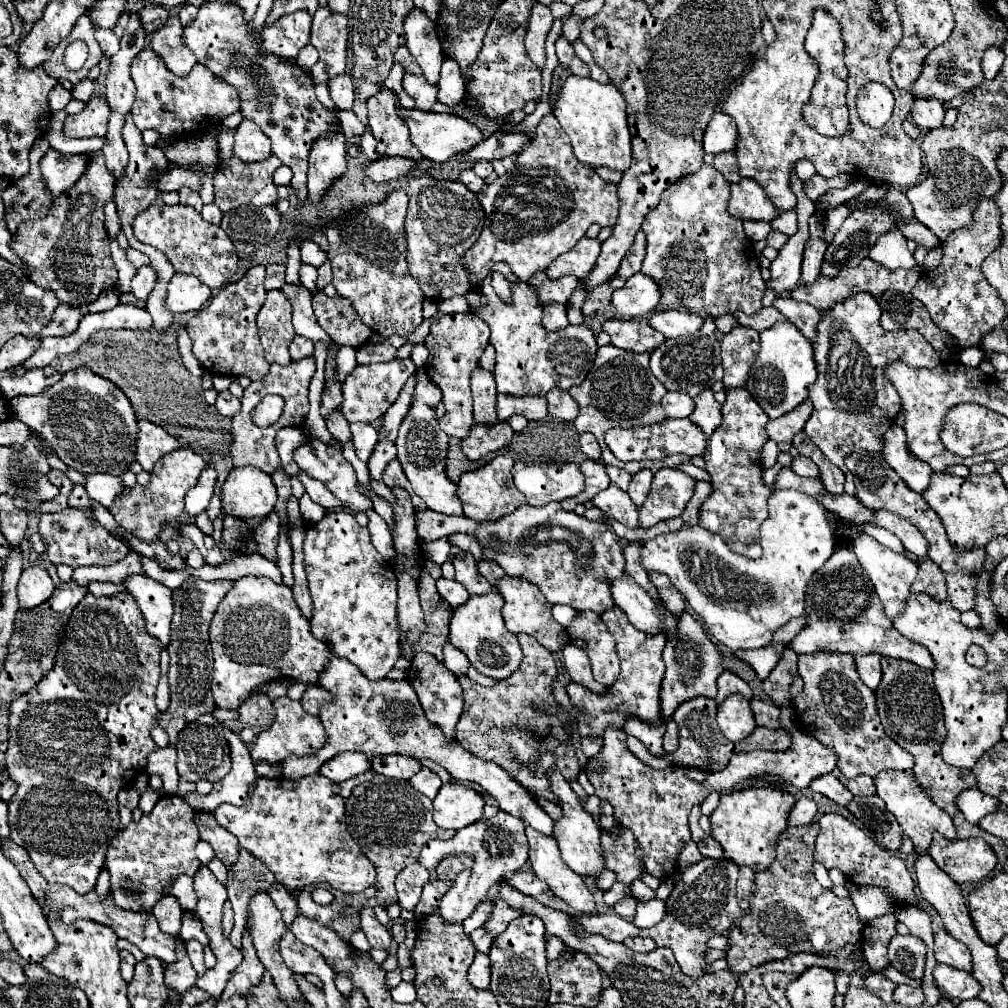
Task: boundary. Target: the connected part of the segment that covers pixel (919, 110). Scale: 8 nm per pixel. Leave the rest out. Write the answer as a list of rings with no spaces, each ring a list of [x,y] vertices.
[[[916,99],[910,109],[910,119],[920,129],[936,129],[942,125],[944,119],[944,107],[938,99]]]

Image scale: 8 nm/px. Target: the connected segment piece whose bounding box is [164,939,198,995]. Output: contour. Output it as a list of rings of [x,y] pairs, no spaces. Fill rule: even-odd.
[[[182,939],[178,943],[178,947],[176,947],[176,955],[178,955],[178,961],[166,965],[164,977],[166,977],[166,987],[168,989],[176,989],[182,995],[190,987],[196,985],[196,977],[198,975],[196,975],[190,959],[186,955],[186,947],[184,947],[184,941]]]

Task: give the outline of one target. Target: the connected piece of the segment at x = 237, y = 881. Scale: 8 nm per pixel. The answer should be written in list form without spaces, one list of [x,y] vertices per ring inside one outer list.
[[[240,849],[238,861],[234,863],[234,867],[228,869],[228,881],[226,881],[228,901],[232,903],[232,909],[236,915],[236,923],[230,933],[230,941],[236,949],[242,948],[244,911],[248,911],[250,895],[254,895],[256,891],[268,891],[274,881],[276,879],[272,871],[262,861],[258,861],[246,849]]]

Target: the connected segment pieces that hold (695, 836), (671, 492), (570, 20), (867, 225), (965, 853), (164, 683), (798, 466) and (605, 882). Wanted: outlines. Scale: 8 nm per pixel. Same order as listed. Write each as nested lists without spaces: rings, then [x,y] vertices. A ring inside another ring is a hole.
[[[694,807],[688,815],[690,819],[690,833],[692,833],[692,841],[698,845],[702,857],[710,857],[710,859],[722,859],[722,849],[720,845],[700,829],[698,819],[700,819],[700,807]]]
[[[660,469],[652,489],[638,509],[638,527],[654,527],[658,521],[680,517],[694,493],[694,479],[678,469]]]
[[[566,15],[564,17],[564,37],[568,41],[576,41],[580,39],[580,27],[582,27],[582,19],[576,15]]]
[[[890,187],[890,191],[886,193],[886,199],[878,201],[878,207],[874,209],[856,209],[848,215],[848,219],[842,223],[840,231],[836,231],[832,243],[826,249],[822,267],[820,267],[820,275],[824,277],[836,277],[840,269],[844,267],[858,267],[858,263],[862,259],[868,257],[868,249],[876,243],[876,239],[886,233],[888,229],[894,229],[894,223],[898,219],[908,219],[914,217],[914,209],[910,205],[910,201],[906,199],[902,189],[894,189]]]
[[[934,835],[932,849],[928,849],[928,853],[930,851],[936,865],[946,871],[958,885],[986,879],[998,861],[990,845],[982,839],[948,841],[942,835]]]
[[[162,648],[160,653],[160,680],[158,683],[157,691],[155,693],[155,703],[159,710],[165,711],[168,709],[170,704],[170,690],[169,690],[169,683],[168,683],[168,671],[169,671],[169,662],[170,657],[168,654],[168,648]]]
[[[804,455],[794,457],[794,461],[792,461],[790,469],[792,469],[794,473],[802,475],[802,477],[820,477],[818,467],[816,467],[816,465],[814,465],[814,463],[812,463],[808,457],[804,457]]]
[[[604,869],[604,871],[600,871],[600,875],[594,879],[594,885],[596,885],[596,889],[598,891],[608,891],[612,885],[614,885],[614,881],[616,881],[616,875],[612,873],[612,871],[608,871],[608,869]]]

